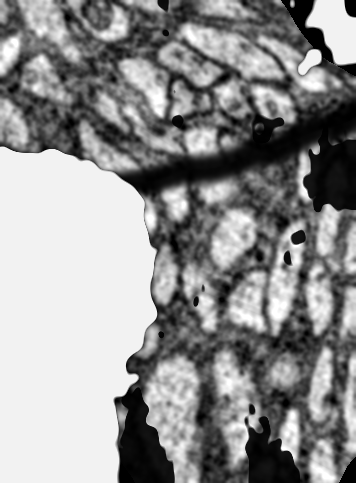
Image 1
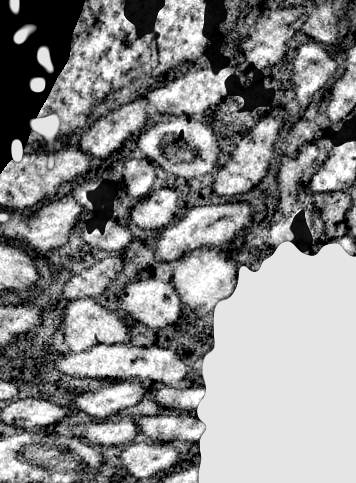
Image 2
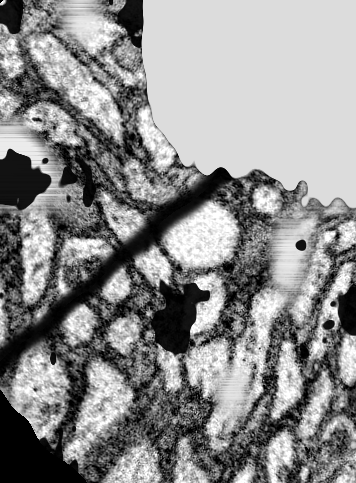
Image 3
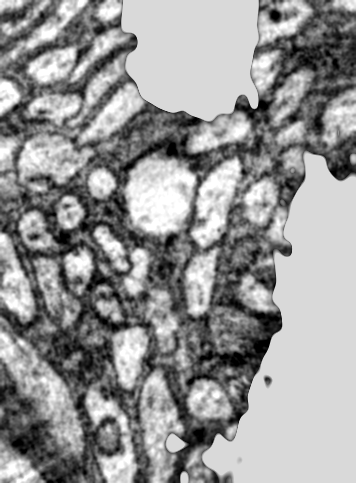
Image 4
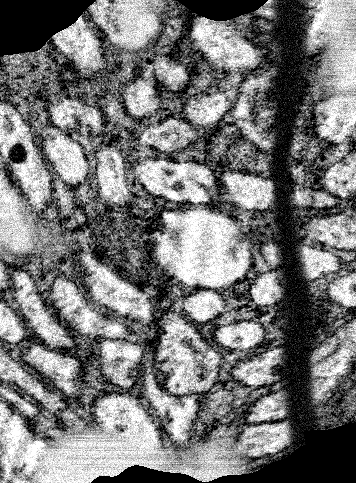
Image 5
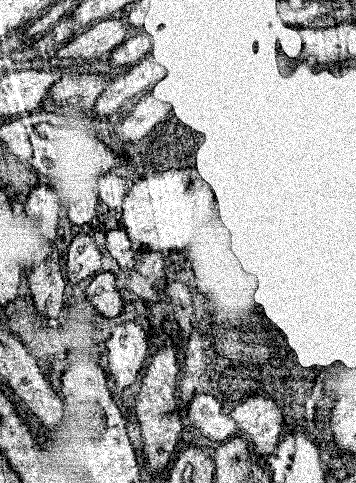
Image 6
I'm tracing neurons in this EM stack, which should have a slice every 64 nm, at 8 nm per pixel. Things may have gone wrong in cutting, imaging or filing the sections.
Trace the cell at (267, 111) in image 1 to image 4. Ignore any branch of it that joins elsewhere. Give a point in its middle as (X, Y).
(34, 231)

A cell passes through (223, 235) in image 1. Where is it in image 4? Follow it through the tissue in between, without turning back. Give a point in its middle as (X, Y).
(218, 127)

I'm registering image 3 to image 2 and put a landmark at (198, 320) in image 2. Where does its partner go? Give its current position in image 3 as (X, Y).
(239, 251)

